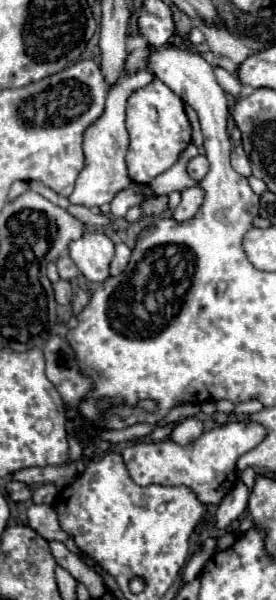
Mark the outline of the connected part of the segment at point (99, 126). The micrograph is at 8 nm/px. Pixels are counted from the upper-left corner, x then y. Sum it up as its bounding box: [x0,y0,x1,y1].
[68,70,152,208]

